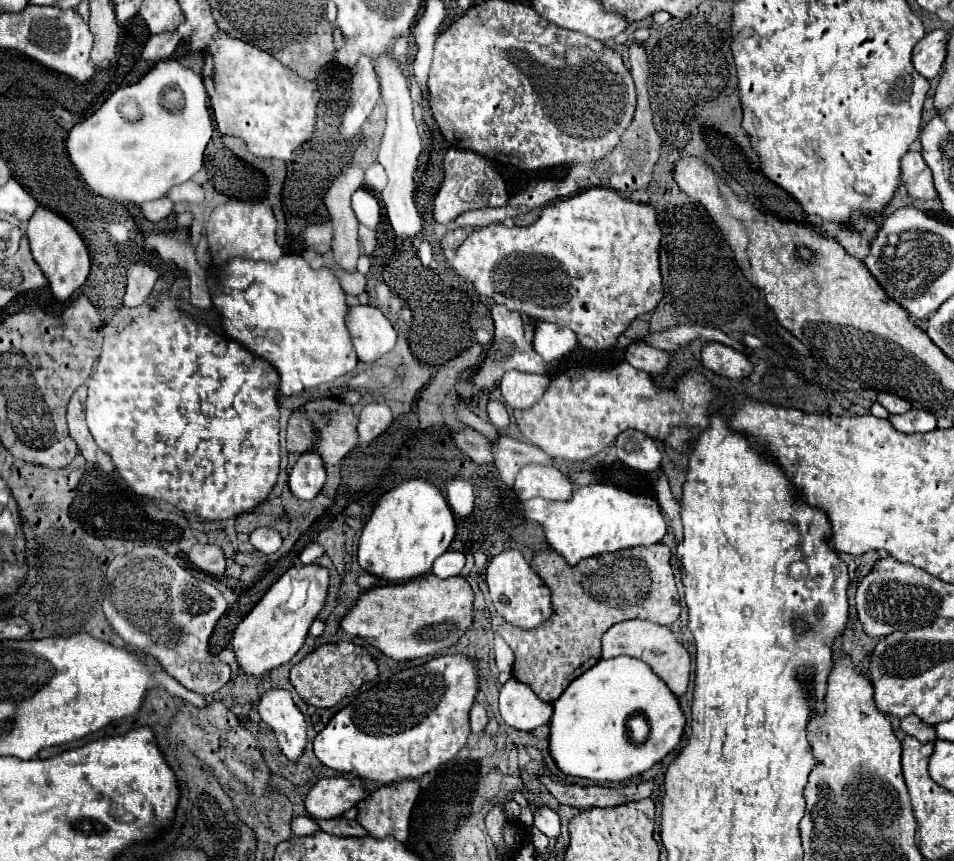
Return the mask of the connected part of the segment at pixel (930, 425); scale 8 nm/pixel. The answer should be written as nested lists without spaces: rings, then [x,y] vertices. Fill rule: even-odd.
[[[910,410],[900,416],[890,416],[890,422],[900,430],[900,432],[930,432],[936,428],[936,418],[932,414],[926,414],[922,410]]]

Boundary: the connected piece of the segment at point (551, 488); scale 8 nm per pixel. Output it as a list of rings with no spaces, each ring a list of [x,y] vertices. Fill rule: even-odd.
[[[526,464],[516,476],[516,496],[522,502],[536,496],[548,500],[568,500],[572,492],[572,482],[554,466]]]

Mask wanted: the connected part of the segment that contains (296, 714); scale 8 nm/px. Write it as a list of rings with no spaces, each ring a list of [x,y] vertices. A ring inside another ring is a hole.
[[[270,688],[262,694],[260,702],[258,702],[258,714],[260,718],[274,730],[280,750],[290,758],[290,760],[298,760],[304,744],[306,744],[306,722],[302,712],[296,708],[296,704],[292,702],[292,694],[288,690],[278,690],[278,688]]]

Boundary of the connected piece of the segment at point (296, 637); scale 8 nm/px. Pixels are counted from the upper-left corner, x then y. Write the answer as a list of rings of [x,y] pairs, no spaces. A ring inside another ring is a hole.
[[[297,564],[290,568],[274,586],[270,586],[270,590],[262,596],[262,600],[250,610],[250,614],[234,630],[234,652],[242,670],[252,676],[262,676],[278,668],[280,664],[290,662],[290,658],[304,646],[312,622],[326,604],[328,586],[330,586],[330,572],[318,564]],[[296,578],[308,582],[306,598],[302,606],[298,606],[296,610],[288,610],[284,604],[290,600],[290,582]]]

